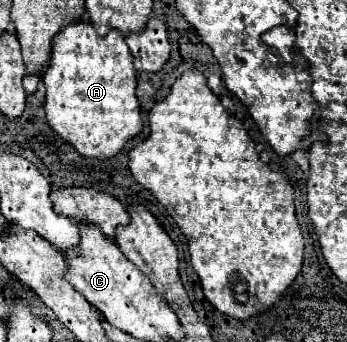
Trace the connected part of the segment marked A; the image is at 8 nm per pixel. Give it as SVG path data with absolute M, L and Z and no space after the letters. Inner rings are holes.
M89 21L67 25L53 39L53 53L43 75L43 83L47 89L45 113L49 127L83 157L113 159L135 135L143 131L141 107L135 95L137 71L133 69L133 57L125 39L117 31L109 31L105 37L99 37Z

